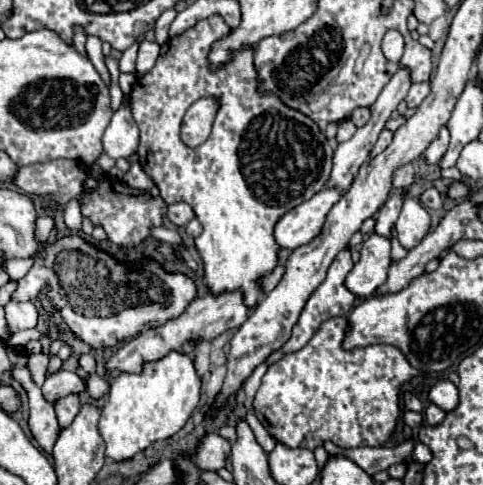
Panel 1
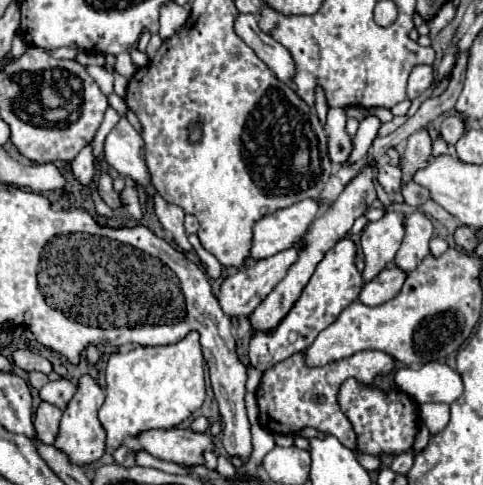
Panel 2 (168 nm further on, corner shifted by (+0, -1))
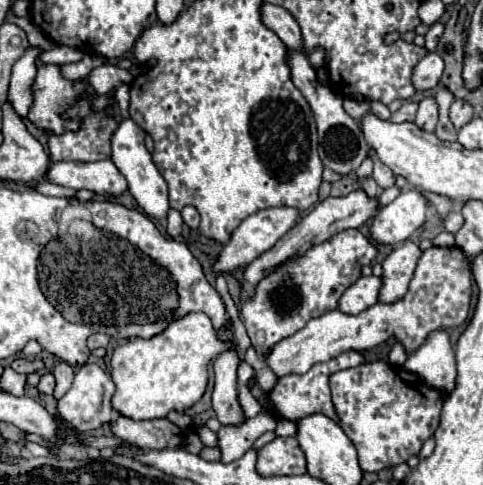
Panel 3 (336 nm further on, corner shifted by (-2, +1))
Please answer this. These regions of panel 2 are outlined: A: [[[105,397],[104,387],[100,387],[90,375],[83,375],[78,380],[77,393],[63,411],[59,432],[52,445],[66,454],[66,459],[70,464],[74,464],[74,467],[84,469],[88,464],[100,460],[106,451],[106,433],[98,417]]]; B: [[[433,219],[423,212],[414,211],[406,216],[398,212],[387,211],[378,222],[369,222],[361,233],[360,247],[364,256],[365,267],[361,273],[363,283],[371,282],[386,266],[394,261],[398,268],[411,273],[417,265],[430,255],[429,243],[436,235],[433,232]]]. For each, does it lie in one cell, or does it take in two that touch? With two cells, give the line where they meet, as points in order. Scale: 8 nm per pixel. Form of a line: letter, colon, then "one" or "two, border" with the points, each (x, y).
A: one
B: two, border (404, 216), (402, 220), (404, 234), (393, 258), (394, 260)

